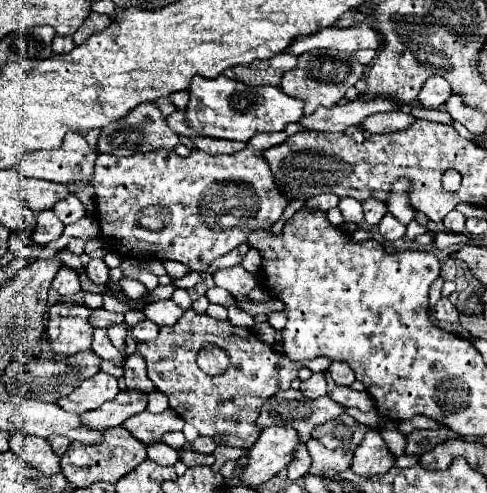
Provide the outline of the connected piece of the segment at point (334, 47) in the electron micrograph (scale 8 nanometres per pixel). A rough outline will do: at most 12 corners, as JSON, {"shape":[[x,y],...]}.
{"shape":[[359,23],[295,37],[287,53],[377,49],[379,35]]}

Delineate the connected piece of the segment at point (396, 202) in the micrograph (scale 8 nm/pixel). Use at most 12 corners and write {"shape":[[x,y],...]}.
{"shape":[[399,179],[391,187],[389,213],[403,225],[415,217],[407,193],[409,181]]}

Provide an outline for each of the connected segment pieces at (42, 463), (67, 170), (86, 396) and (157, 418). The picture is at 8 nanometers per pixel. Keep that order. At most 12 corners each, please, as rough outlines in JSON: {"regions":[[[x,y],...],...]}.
{"regions":[[[13,431],[11,451],[45,475],[59,471],[47,439]],[[67,133],[59,149],[27,153],[25,177],[73,185],[93,179],[97,153]],[[97,373],[59,399],[69,413],[85,413],[119,393],[113,375]],[[167,409],[157,415],[141,411],[129,429],[145,445],[169,431],[181,431],[185,421]]]}

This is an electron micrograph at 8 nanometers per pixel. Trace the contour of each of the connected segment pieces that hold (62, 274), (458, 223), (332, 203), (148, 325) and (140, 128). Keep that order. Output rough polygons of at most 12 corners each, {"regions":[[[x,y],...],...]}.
{"regions":[[[61,267],[53,279],[59,295],[75,295],[81,291],[75,269]],[[447,213],[443,225],[451,233],[465,233],[465,217]],[[333,193],[307,199],[305,209],[321,209],[327,213],[339,201]],[[153,321],[137,323],[131,329],[135,343],[153,341],[159,327]],[[155,103],[101,129],[99,151],[133,155],[177,147]]]}

